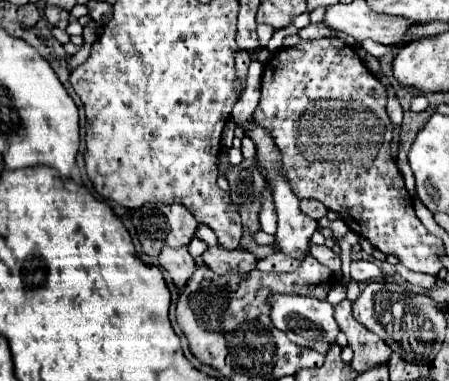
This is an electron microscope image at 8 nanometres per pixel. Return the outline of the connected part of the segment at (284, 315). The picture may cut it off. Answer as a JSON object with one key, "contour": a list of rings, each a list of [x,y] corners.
{"contour":[[[272,297],[274,299],[274,307],[272,307],[272,319],[274,325],[282,331],[286,331],[286,335],[290,335],[290,339],[302,347],[314,349],[322,355],[326,355],[330,351],[330,345],[336,341],[338,333],[340,333],[340,325],[334,319],[334,307],[328,301],[318,301],[318,299],[306,299],[306,297]]]}

